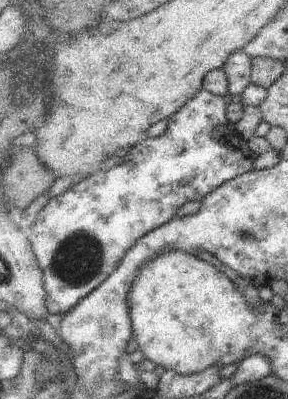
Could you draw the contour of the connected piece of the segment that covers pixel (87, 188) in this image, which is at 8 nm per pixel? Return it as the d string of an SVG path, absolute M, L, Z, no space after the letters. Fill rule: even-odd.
M202 89L193 99L190 99L174 116L173 119L169 119L168 130L162 135L154 138L147 137L145 141L137 144L130 152L130 158L127 162L121 165L106 166L95 174L91 174L85 177L84 180L77 182L74 186L70 186L66 192L59 194L52 198L44 207L37 213L35 223L28 229L29 239L39 260L41 269L44 271L45 289L47 290L46 306L50 313L67 313L71 311L79 301L83 301L91 291L95 291L104 281L107 281L111 274L120 266L120 263L124 260L124 257L128 254L128 251L143 239L147 234L155 231L157 228L164 226L175 218L175 213L187 203L187 201L193 201L194 199L203 201L204 197L207 197L210 193L213 193L218 187L221 187L224 183L239 178L246 173L255 170L255 161L259 154L255 153L249 145L247 140L239 133L235 135L231 129L229 129L230 119L227 119L227 105L231 101L234 101L233 97L229 93L225 95L217 95Z

